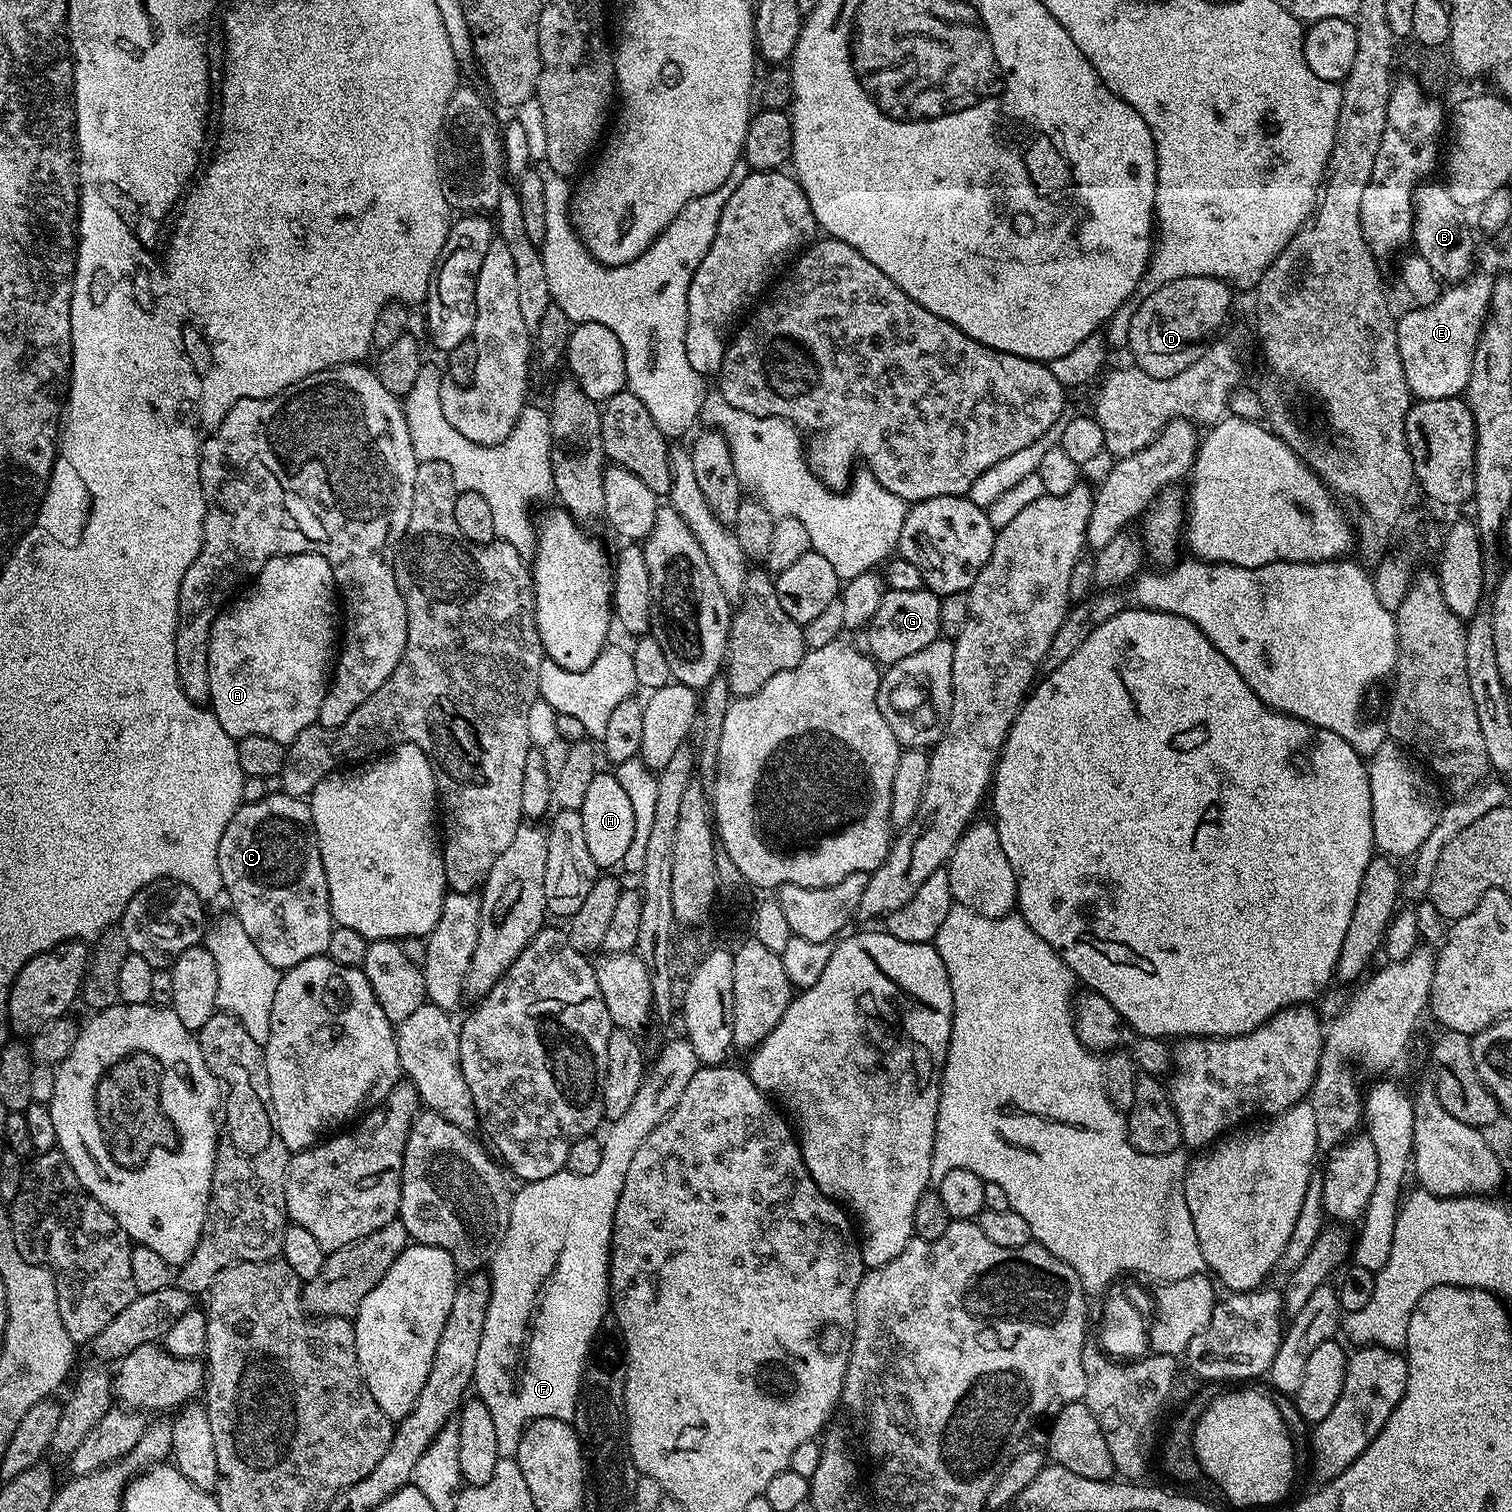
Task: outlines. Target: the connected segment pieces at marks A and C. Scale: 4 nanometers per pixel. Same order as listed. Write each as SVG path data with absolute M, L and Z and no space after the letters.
M299 552L293 556L275 556L262 566L262 570L251 581L249 590L245 596L237 595L227 606L221 608L212 623L210 630L210 642L208 643L208 665L210 666L210 690L207 703L210 710L222 722L222 730L230 734L232 739L240 741L247 736L261 736L262 738L274 738L274 742L285 746L292 743L302 730L306 730L311 724L317 723L322 710L322 698L326 698L330 687L330 669L334 664L334 657L338 652L338 589L336 579L332 573L330 562L313 552Z
M282 791L264 796L262 802L241 803L234 818L230 818L230 826L226 826L226 834L222 834L222 842L218 842L218 870L222 874L223 891L232 899L231 911L266 962L287 970L298 966L298 962L306 962L306 958L327 953L334 927L330 890L314 830L312 806L307 799L287 796Z

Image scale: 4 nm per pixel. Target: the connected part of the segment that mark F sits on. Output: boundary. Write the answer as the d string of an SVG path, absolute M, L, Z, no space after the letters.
M687 1038L672 1040L665 1046L657 1060L656 1065L651 1065L650 1071L645 1075L642 1086L638 1086L638 1094L634 1098L634 1103L622 1118L618 1118L607 1125L608 1133L602 1136L602 1162L599 1163L598 1170L591 1175L581 1175L567 1170L561 1170L550 1174L550 1178L541 1180L530 1180L519 1185L515 1189L510 1206L510 1222L506 1230L506 1238L498 1246L498 1250L492 1255L490 1261L490 1275L492 1278L492 1293L490 1294L490 1310L486 1310L486 1326L482 1330L482 1342L478 1349L478 1366L474 1366L474 1392L490 1410L490 1418L494 1418L494 1430L498 1437L498 1454L501 1458L515 1457L518 1450L518 1442L524 1429L538 1418L558 1418L559 1420L571 1421L576 1415L576 1403L580 1397L580 1379L584 1373L584 1364L588 1361L588 1353L592 1350L592 1345L601 1331L602 1325L610 1312L610 1293L608 1290L608 1262L610 1259L610 1249L612 1247L612 1219L616 1213L616 1204L622 1194L622 1186L626 1182L626 1170L630 1170L630 1161L638 1151L638 1146L646 1142L646 1138L661 1124L664 1119L672 1113L674 1106L682 1098L682 1090L690 1086L690 1078L694 1078L696 1071L701 1068L698 1054L694 1052L694 1046L690 1046Z

